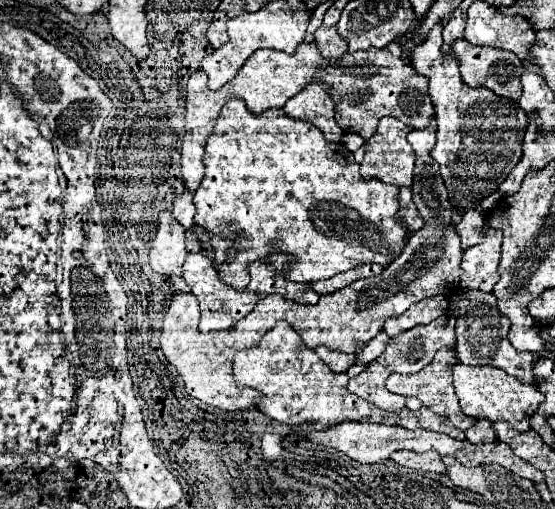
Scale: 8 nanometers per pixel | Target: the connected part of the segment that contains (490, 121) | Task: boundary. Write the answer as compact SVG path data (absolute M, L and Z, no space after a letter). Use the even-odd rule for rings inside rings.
M440 23L432 27L422 45L412 49L412 67L416 73L428 77L430 83L430 97L438 121L438 141L432 149L432 157L440 165L450 203L460 213L476 209L478 205L482 205L484 211L492 211L500 201L500 193L494 191L522 157L524 133L528 127L524 109L512 99L498 97L484 87L472 89L462 81L456 57L442 55ZM432 47L436 47L436 51L432 51Z

